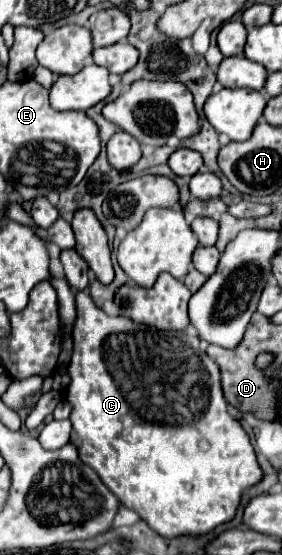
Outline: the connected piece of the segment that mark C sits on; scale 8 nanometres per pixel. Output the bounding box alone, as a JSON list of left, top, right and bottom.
[66,292,264,538]

